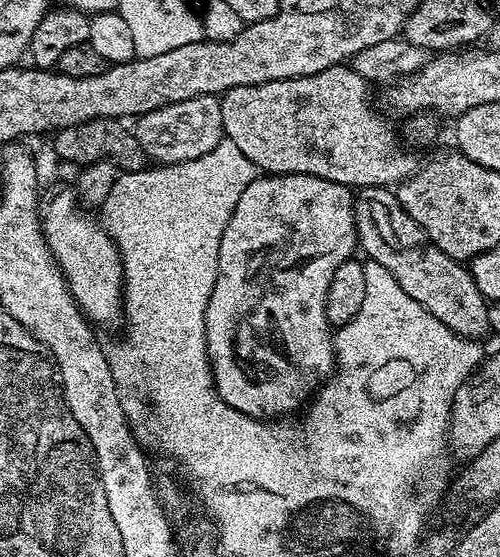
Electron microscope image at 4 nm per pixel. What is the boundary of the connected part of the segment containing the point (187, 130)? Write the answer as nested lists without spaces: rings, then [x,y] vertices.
[[[205,94],[192,100],[180,100],[159,110],[138,115],[132,126],[135,140],[143,155],[154,164],[177,164],[196,160],[224,140],[222,132],[222,100],[219,95]]]

